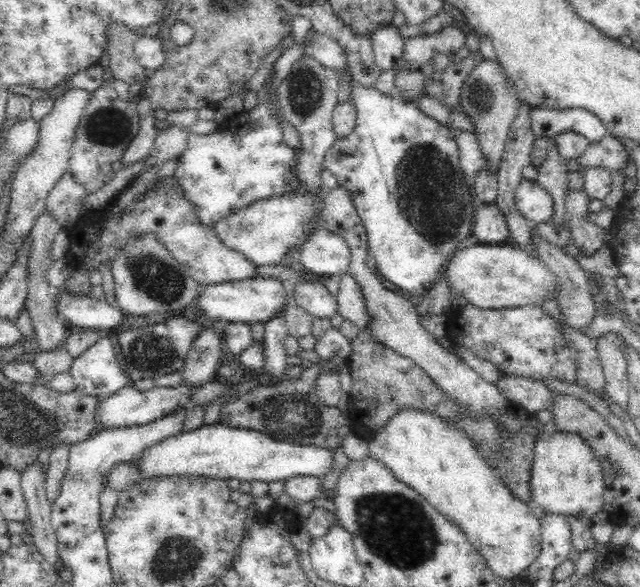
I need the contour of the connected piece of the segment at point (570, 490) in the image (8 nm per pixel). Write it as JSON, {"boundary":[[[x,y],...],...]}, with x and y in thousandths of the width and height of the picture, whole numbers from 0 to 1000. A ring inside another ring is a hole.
{"boundary":[[[869,733],[856,739],[850,738],[836,751],[834,785],[828,796],[828,852],[827,860],[836,872],[861,874],[884,879],[900,879],[916,894],[922,894],[925,881],[944,869],[944,811],[938,787],[927,765],[916,755],[909,743],[900,738]]]}

